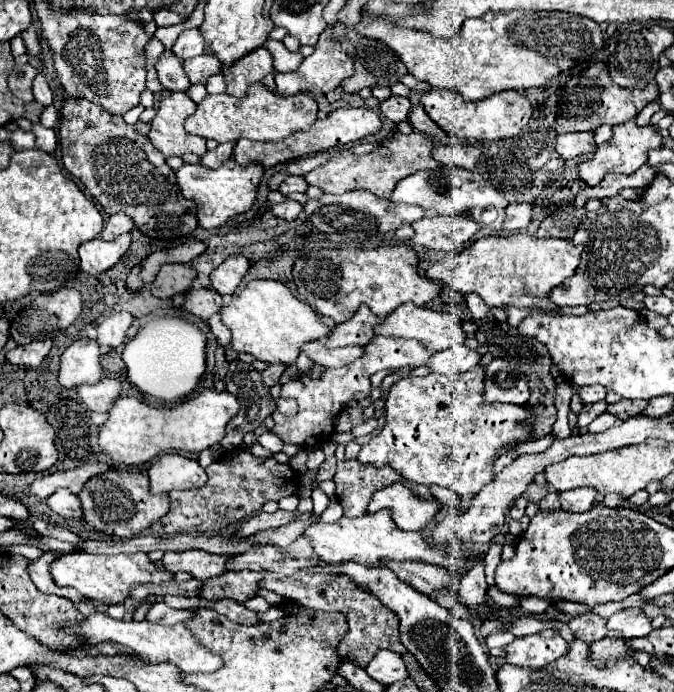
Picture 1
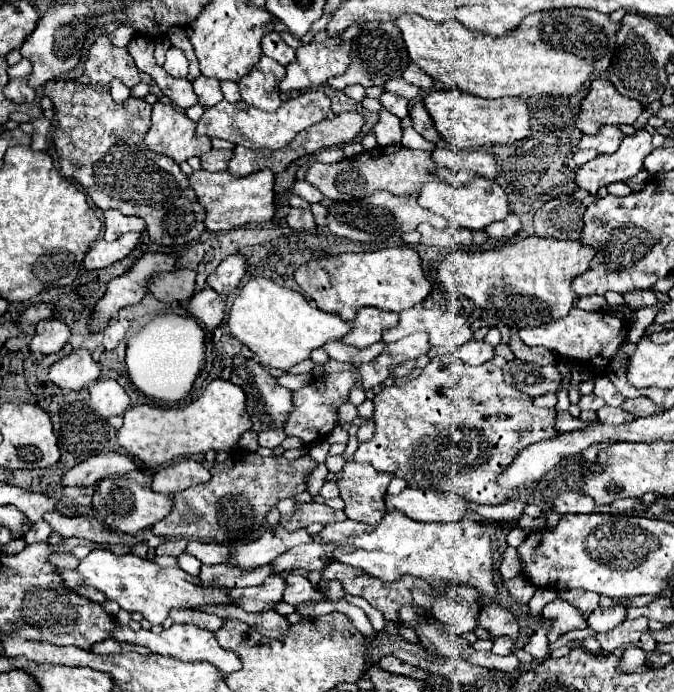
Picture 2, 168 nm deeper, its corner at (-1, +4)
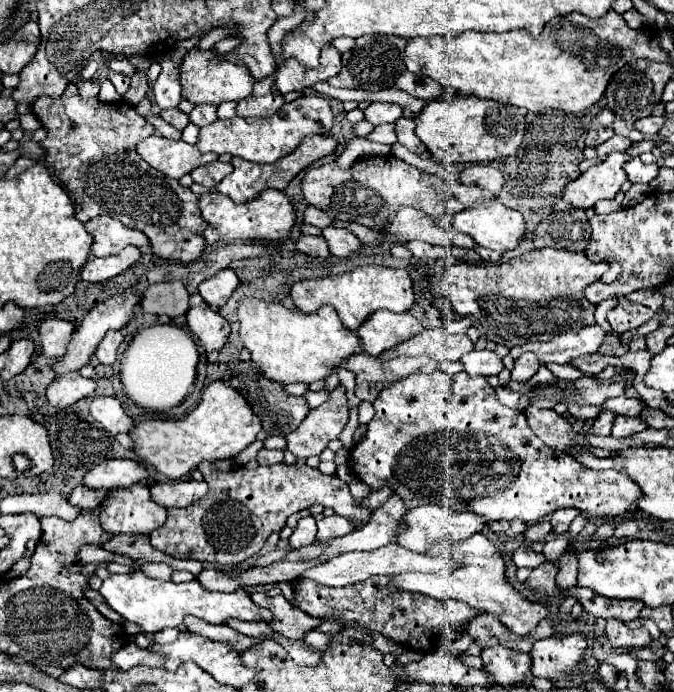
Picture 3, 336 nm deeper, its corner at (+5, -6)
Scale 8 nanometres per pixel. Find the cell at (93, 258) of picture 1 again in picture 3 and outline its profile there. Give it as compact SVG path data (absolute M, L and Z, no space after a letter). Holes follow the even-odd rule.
M133 246L123 248L119 254L109 256L109 258L91 258L81 272L81 278L85 282L103 282L109 280L121 272L125 272L127 268L131 268L137 260L141 258L141 252Z

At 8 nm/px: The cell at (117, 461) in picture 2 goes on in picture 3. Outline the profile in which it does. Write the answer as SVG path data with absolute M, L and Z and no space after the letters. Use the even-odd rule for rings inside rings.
M109 460L95 466L83 480L89 488L127 488L137 482L147 482L149 472L135 460Z

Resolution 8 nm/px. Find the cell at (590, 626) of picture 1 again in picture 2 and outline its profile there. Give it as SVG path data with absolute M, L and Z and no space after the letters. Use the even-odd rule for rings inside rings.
M613 606L613 608L597 608L589 614L587 618L587 626L591 630L595 630L595 634L603 634L613 630L615 626L619 626L625 620L627 610L623 606Z

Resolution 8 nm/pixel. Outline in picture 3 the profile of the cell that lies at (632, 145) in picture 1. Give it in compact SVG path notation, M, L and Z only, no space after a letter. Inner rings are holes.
M625 152L609 154L605 162L589 168L577 180L565 186L563 202L567 202L573 208L587 210L593 208L595 202L599 200L615 198L615 194L621 190L623 182L627 180L627 174L623 170L623 164L627 160L629 156Z

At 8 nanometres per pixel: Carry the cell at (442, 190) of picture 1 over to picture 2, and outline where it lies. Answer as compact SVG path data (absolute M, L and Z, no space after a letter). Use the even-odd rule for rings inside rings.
M475 176L469 184L465 184L461 188L453 188L447 182L427 182L427 184L419 186L415 200L423 208L451 220L457 226L465 226L471 230L483 230L487 224L491 224L495 220L503 220L509 214L509 200L507 200L505 190L497 182L479 178L479 176Z

